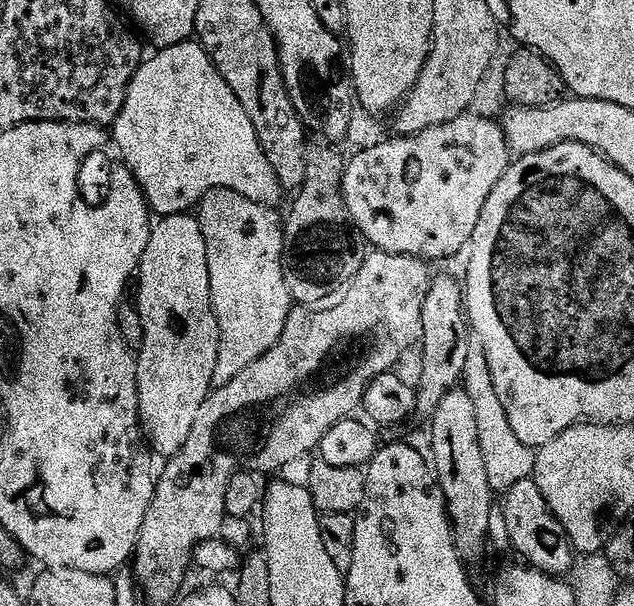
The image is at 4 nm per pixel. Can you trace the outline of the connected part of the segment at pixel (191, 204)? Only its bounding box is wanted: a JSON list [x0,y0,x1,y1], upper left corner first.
[112,40,284,216]

